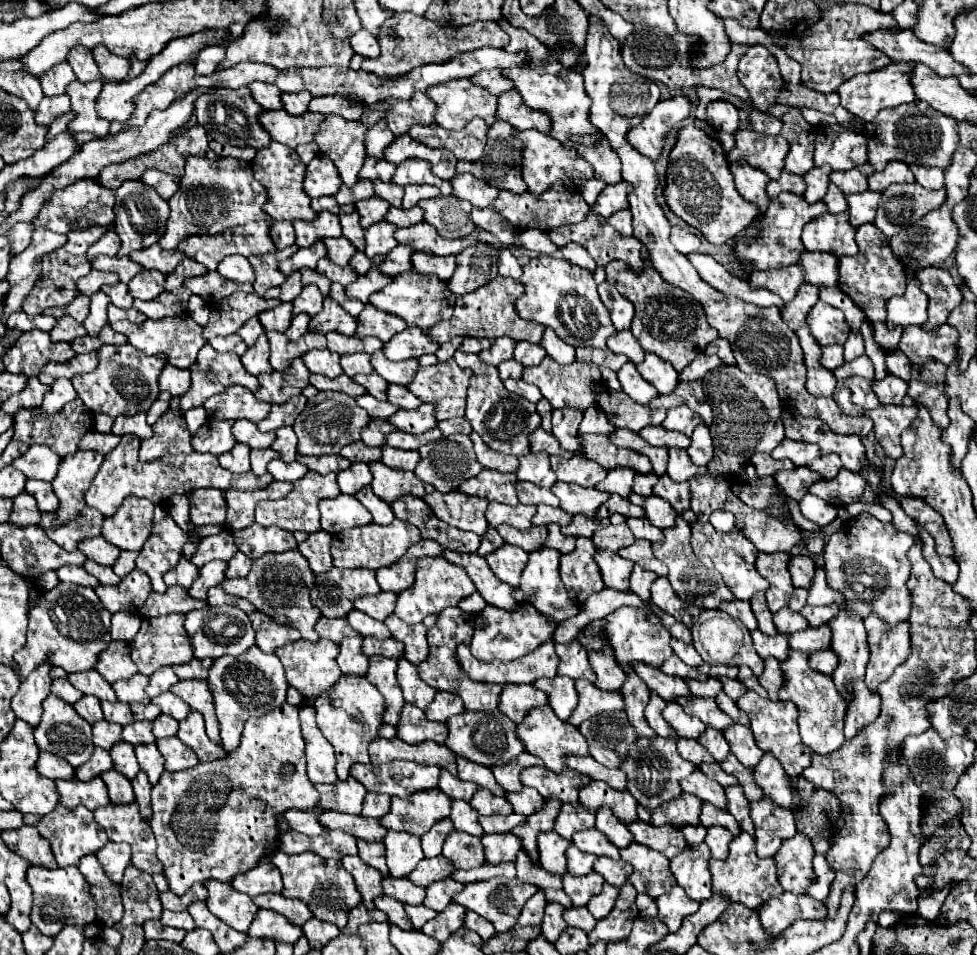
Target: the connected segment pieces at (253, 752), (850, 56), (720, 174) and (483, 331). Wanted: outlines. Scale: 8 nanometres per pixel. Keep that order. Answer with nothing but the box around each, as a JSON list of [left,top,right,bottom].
[[149,703,319,895],[783,3,897,93],[663,125,757,243],[427,277,545,345]]

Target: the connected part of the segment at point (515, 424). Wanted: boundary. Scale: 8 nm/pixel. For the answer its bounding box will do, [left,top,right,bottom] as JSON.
[455,351,541,457]

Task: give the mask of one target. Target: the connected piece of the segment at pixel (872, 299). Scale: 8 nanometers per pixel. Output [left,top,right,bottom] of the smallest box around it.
[837,225,905,351]

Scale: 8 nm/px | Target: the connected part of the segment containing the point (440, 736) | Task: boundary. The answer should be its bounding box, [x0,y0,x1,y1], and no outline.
[397,705,447,743]

